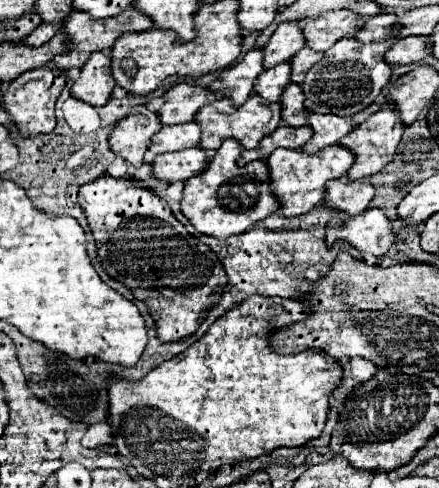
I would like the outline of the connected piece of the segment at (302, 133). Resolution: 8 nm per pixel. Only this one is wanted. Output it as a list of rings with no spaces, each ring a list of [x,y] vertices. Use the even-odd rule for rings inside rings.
[[[308,125],[302,126],[300,128],[286,128],[286,126],[280,126],[276,128],[270,136],[266,136],[254,150],[242,150],[244,152],[252,152],[252,160],[260,160],[262,156],[274,152],[276,148],[290,148],[290,150],[298,150],[301,148],[313,134],[312,128]],[[260,150],[260,152],[256,152]]]

